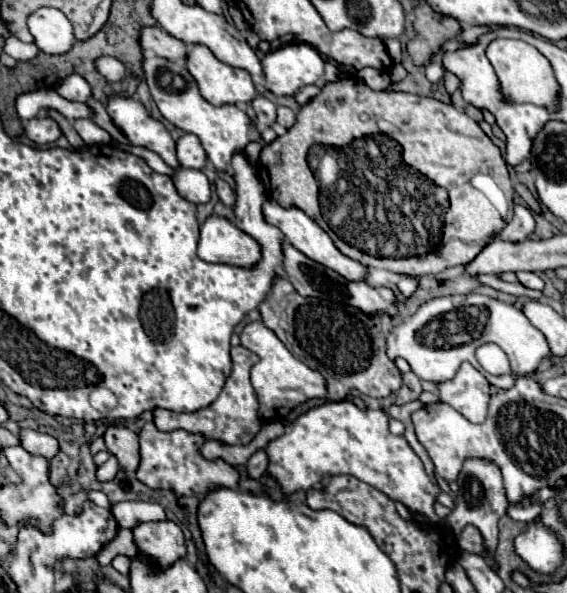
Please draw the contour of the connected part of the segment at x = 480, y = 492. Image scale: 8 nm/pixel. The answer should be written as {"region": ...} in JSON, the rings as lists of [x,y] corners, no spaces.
{"region":[[[480,458],[466,460],[464,466],[462,466],[462,472],[458,476],[456,506],[454,506],[452,514],[446,518],[446,524],[450,526],[454,536],[458,536],[460,528],[464,528],[466,524],[474,524],[484,538],[484,558],[494,572],[498,570],[498,564],[494,560],[494,552],[496,552],[496,546],[498,546],[498,520],[500,520],[500,516],[506,514],[508,506],[510,504],[508,504],[506,494],[504,494],[500,468],[496,464],[492,464],[488,460],[480,460]]]}

